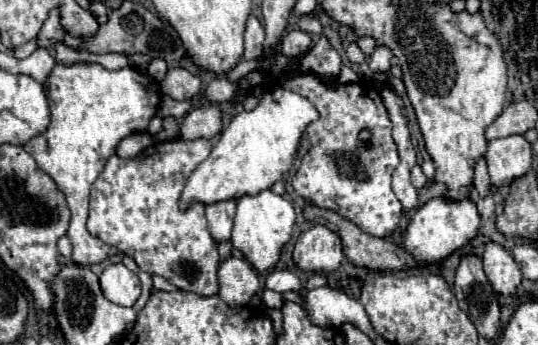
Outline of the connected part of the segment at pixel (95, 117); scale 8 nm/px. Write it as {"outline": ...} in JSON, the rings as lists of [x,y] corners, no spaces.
{"outline":[[[55,63],[51,69],[47,81],[45,81],[45,93],[49,99],[49,109],[51,109],[51,123],[45,133],[29,139],[23,149],[35,157],[37,165],[53,177],[53,181],[59,185],[59,189],[67,197],[67,205],[71,209],[71,225],[67,231],[67,237],[73,243],[73,261],[79,265],[93,265],[103,259],[107,259],[109,245],[103,243],[97,237],[91,237],[85,223],[87,223],[87,213],[89,213],[89,189],[97,175],[103,171],[103,165],[107,163],[107,157],[115,153],[117,143],[129,135],[129,133],[139,133],[147,131],[149,119],[157,113],[159,101],[161,101],[161,91],[159,85],[145,73],[137,73],[133,67],[123,67],[121,71],[107,71],[99,63],[73,63],[73,65],[61,65]]]}

